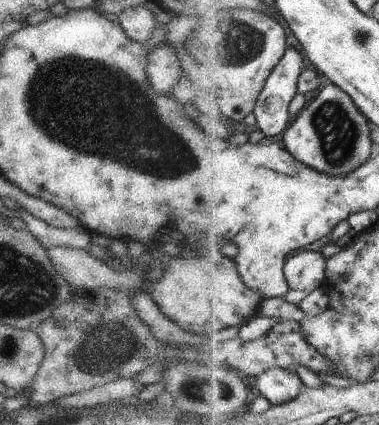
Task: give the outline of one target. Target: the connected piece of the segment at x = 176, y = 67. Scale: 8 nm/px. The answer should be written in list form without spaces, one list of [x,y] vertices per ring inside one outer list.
[[[165,41],[158,43],[149,53],[146,74],[150,88],[156,94],[170,95],[180,78],[184,76],[183,68],[180,68],[180,58]]]

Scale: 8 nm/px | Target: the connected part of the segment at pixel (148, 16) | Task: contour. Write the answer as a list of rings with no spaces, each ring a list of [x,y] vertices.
[[[145,6],[127,8],[119,14],[119,23],[130,40],[142,44],[152,39],[156,28],[156,18]]]

